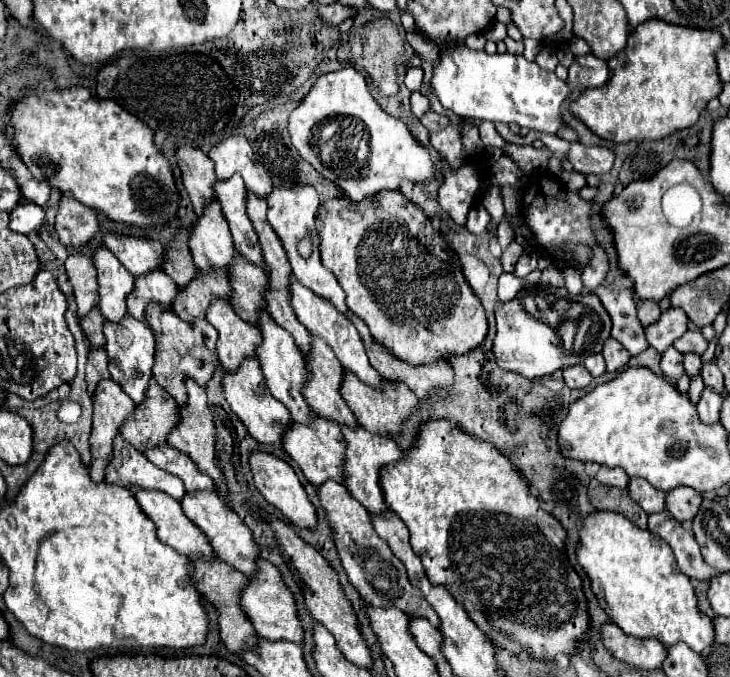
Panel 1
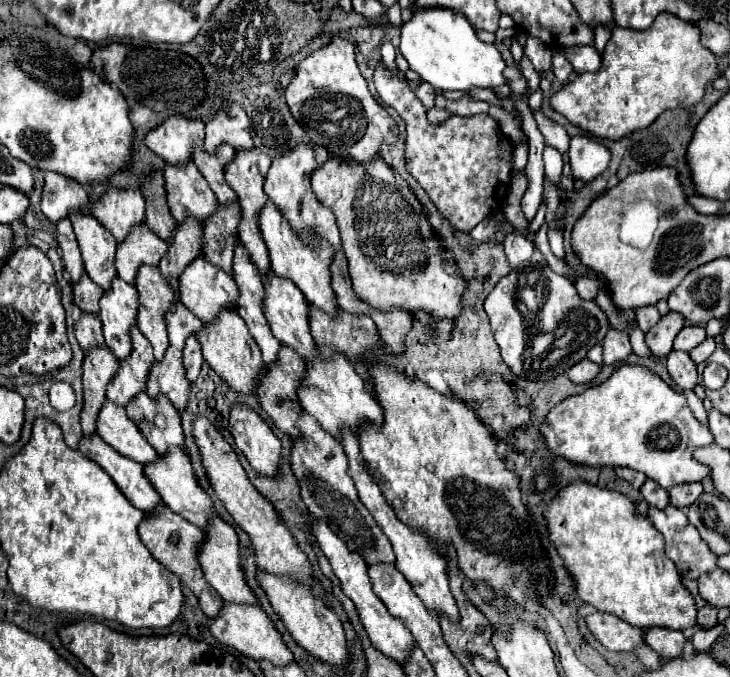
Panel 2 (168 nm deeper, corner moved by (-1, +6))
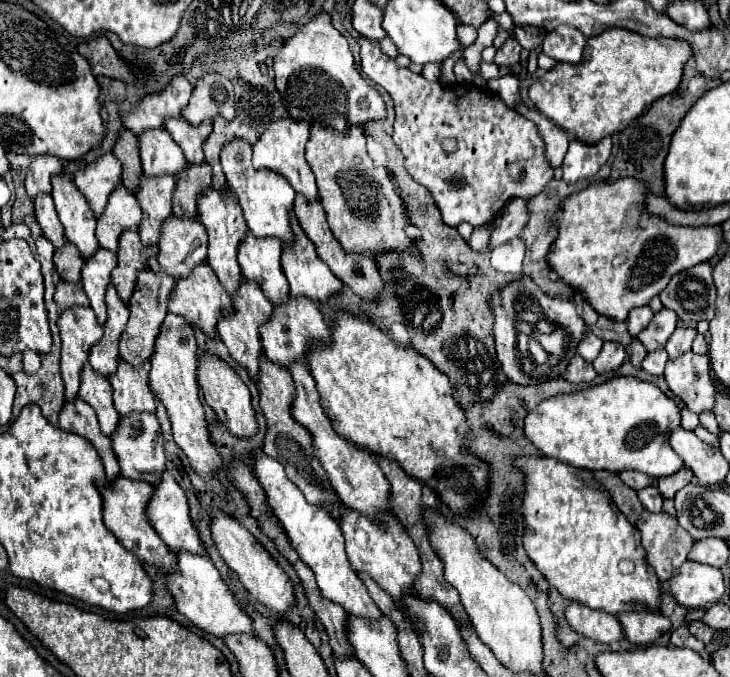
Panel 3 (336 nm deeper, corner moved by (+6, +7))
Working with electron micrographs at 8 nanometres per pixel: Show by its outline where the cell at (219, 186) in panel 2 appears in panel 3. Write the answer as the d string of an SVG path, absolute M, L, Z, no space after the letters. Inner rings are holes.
M165 119L165 129L171 133L175 143L183 149L183 155L189 163L201 163L203 157L203 141L211 133L211 123L201 123L201 127L193 127L185 123L185 119Z

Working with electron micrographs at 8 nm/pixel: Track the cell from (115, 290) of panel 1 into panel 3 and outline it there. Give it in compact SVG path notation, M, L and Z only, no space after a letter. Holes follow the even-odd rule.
M61 173L53 179L51 191L57 207L59 221L63 223L65 237L75 243L83 257L95 253L99 241L95 237L95 215L89 211L89 203L85 203L85 195L77 191L77 185L67 173Z

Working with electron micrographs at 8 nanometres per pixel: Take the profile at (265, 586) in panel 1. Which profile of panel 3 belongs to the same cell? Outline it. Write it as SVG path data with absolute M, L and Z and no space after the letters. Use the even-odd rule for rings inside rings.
M165 473L161 477L161 481L155 485L153 495L151 495L151 503L147 503L147 519L151 519L153 529L159 533L159 537L163 539L163 543L167 547L185 549L185 551L195 553L195 555L207 555L207 551L205 551L205 547L203 547L203 543L199 539L199 533L191 523L187 497L185 497L183 489L177 485L177 481L173 479L171 473Z

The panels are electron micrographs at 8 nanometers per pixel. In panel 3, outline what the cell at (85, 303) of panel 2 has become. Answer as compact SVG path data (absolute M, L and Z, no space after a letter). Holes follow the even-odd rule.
M65 241L63 247L55 249L53 263L55 263L57 273L61 275L61 279L67 279L71 283L79 283L81 281L83 259L81 259L81 253L77 251L77 247L73 247L71 243Z

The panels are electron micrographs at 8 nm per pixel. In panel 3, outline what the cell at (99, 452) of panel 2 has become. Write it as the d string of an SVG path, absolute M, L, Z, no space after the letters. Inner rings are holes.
M77 395L77 401L63 403L61 415L59 415L59 427L65 431L79 433L93 443L93 447L97 449L97 453L103 461L103 467L105 467L109 481L115 479L115 475L119 475L119 463L117 463L117 457L111 449L111 441L109 441L109 437L105 437L101 433L93 407L89 407L79 395Z

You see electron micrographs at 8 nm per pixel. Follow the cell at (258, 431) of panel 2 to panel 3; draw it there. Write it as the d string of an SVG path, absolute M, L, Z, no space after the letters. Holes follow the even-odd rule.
M203 353L197 359L199 359L197 383L199 383L199 389L203 391L205 403L211 405L211 409L215 409L221 423L231 433L235 433L239 437L251 437L257 431L257 421L255 421L255 411L251 407L251 395L249 395L247 385L239 379L235 369L229 363L225 363L223 359L219 359L211 353Z

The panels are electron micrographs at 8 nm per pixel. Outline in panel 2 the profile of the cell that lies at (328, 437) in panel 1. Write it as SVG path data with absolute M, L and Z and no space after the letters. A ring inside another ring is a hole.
M280 348L278 362L268 366L268 376L258 386L258 400L260 400L262 408L272 418L274 426L292 440L300 438L300 428L296 428L296 424L300 420L300 412L302 412L302 404L298 400L298 388L302 388L304 378L306 378L304 362L290 348Z

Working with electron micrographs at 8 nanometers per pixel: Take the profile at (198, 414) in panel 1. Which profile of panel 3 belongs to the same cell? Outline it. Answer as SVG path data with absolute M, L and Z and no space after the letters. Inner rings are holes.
M145 269L137 277L137 287L133 289L133 295L129 299L129 321L125 325L125 335L121 335L121 347L119 347L121 355L129 365L139 367L143 361L151 359L157 333L167 313L167 299L173 291L173 283L175 281L169 279L169 275L155 273L153 269Z

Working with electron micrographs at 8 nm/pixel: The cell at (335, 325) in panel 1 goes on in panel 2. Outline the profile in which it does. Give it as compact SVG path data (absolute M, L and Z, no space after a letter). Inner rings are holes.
M270 200L260 210L260 230L262 230L264 242L268 246L272 272L276 272L276 276L288 276L288 280L292 280L300 288L300 292L304 292L304 298L308 300L308 304L316 306L318 310L322 310L324 314L334 318L338 314L336 294L334 294L334 288L332 288L332 270L330 270L332 262L334 262L334 254L328 248L328 244L322 244L320 250L308 248L290 230L286 218L282 218L282 214L276 210L276 206Z

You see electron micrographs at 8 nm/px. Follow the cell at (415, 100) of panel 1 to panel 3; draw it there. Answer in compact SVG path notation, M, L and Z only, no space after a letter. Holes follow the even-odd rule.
M427 63L427 65L423 65L423 77L429 81L437 81L443 73L441 69L443 69L443 63Z

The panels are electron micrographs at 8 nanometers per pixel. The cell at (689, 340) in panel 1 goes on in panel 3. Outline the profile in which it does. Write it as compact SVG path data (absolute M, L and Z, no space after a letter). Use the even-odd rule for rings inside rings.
M677 327L665 345L669 359L675 359L675 357L691 351L691 343L693 343L695 335L697 335L697 331L693 327Z

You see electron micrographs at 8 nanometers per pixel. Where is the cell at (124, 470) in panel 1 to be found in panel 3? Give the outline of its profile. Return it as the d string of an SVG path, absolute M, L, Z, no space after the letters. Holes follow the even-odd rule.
M85 363L85 371L81 375L79 395L85 403L89 403L95 409L101 431L105 435L111 435L119 423L119 415L113 407L113 391L109 381L103 379L103 375L97 375L97 371L89 367L89 363Z

